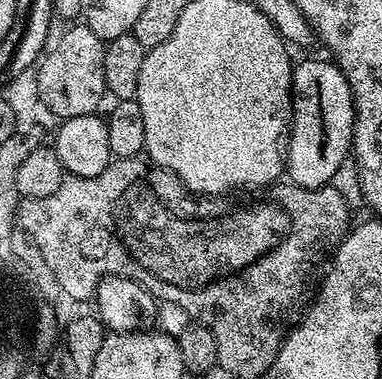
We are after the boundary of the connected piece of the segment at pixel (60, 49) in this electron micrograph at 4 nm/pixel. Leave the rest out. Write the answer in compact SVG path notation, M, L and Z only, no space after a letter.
M86 24L69 25L72 26L57 39L56 46L52 45L40 57L38 68L35 70L40 98L60 119L96 113L100 100L106 97L102 75L105 42L101 41L98 35L94 35L94 31L90 31Z

